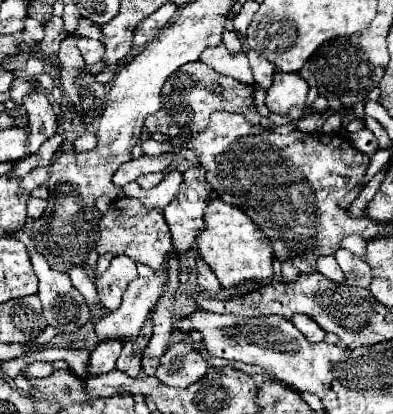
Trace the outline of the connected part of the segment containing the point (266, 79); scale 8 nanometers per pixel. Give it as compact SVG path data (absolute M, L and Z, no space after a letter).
M248 51L246 53L250 59L250 67L254 71L254 81L262 87L268 89L272 83L272 75L274 75L274 63L270 63L266 57L262 57L258 51Z

